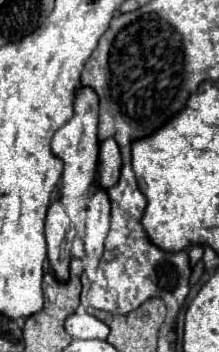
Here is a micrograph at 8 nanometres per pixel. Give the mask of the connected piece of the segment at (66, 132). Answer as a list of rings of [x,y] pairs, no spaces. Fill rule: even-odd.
[[[79,87],[77,95],[75,95],[75,113],[73,113],[73,117],[53,135],[53,141],[51,141],[53,153],[57,157],[61,157],[63,163],[65,163],[61,183],[59,183],[61,185],[59,187],[61,195],[69,195],[69,197],[85,195],[97,179],[97,163],[99,163],[97,121],[99,121],[99,97],[97,97],[97,93],[93,89]]]

